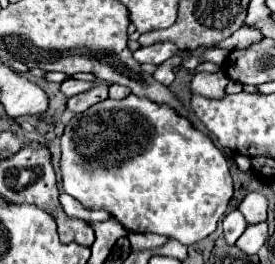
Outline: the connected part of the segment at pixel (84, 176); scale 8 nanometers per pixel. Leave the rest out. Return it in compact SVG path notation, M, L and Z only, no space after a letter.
M129 95L121 101L115 101L115 99L105 99L93 107L89 107L87 111L79 113L79 115L73 115L69 119L69 123L65 125L65 133L61 137L61 149L63 149L63 157L61 157L61 173L63 173L63 191L73 195L75 199L79 199L87 209L105 209L109 211L127 231L133 231L133 233L157 233L157 235L165 235L169 239L177 239L181 241L183 245L193 245L201 239L205 239L207 235L211 235L215 229L217 229L217 223L219 219L223 217L227 205L229 205L229 199L233 197L233 183L231 183L231 173L229 173L229 163L227 163L227 157L223 155L221 149L215 147L215 143L201 131L193 129L191 123L177 115L169 105L159 105L159 103L153 103L149 101L147 97L137 97L137 95Z

